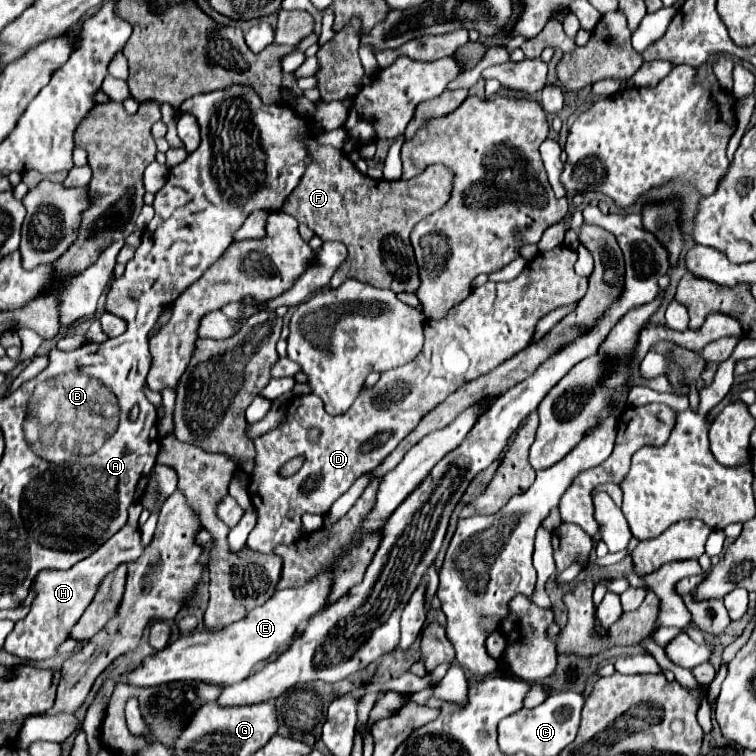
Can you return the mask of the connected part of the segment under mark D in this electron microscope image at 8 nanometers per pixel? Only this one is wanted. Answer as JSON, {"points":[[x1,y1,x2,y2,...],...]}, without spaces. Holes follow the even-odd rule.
{"points":[[557,246,537,254,515,280,477,286,443,320,427,320,423,324,425,346,419,356,405,366,383,372,375,386,363,386,363,392,359,392,345,414,330,416,315,394,295,396,287,408,285,422,269,436,255,440,257,466,250,475,248,491,259,520,249,534,247,546,257,552,273,552,277,544,293,544,301,536,299,526,303,514,329,512,331,504,359,476,379,466,427,412,463,384,491,372,527,348,539,318,585,296,587,278,575,274,575,260,577,254,573,250],[309,428,321,430,317,442,309,442],[295,456,305,458,301,470,289,478,281,478,279,468]]}

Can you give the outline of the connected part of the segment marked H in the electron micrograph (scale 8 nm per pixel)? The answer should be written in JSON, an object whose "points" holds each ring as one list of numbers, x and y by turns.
{"points":[[141,502,131,504,127,524,115,536,111,536,99,550,95,550,89,558,77,562,73,568,39,572,39,576,35,578,35,586,33,586,37,590,37,598,33,600,31,610,27,618,15,624,13,632,5,640,5,650,9,654,19,656,23,660,45,660,45,658,55,656,57,646,67,640,69,630,75,626,75,622,81,618,85,608,91,604,103,576,107,576,107,572,113,572,113,568,119,564,135,562,139,554,143,552,141,532,137,524,141,510,143,510]]}

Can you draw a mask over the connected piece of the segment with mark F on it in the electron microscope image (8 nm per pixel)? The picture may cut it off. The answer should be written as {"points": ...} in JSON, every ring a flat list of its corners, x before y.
{"points":[[307,140,307,154,311,162,305,176,281,210,295,216,301,224,307,224,323,242,339,240,347,246,349,256,331,278,331,288,339,288,343,280,355,278,375,288,389,288,395,294,415,294,421,280,417,276,417,262,409,242,409,232,419,220,443,208,447,198,451,198,451,168,433,164,417,178,387,182,361,174,337,148,311,144,311,140]]}

